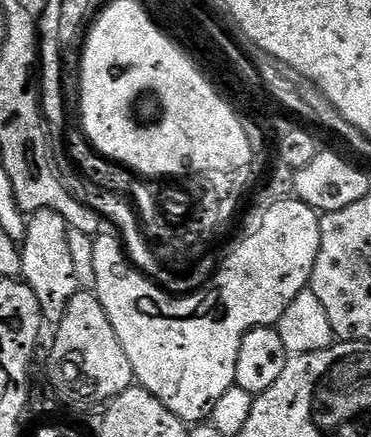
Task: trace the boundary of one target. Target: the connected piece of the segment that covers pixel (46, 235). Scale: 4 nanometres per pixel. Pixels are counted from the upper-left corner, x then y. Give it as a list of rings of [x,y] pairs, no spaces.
[[[42,209],[27,217],[27,234],[21,242],[22,280],[27,282],[33,295],[37,295],[37,303],[43,312],[44,322],[47,323],[59,322],[65,315],[65,307],[69,307],[69,299],[80,292],[69,249],[68,228],[67,220],[57,215],[57,211]]]

